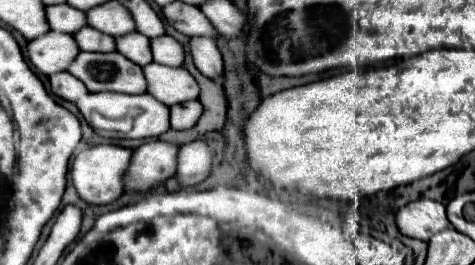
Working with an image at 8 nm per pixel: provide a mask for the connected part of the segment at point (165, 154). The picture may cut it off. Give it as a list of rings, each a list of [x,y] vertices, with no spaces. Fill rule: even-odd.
[[[161,140],[141,144],[131,154],[131,164],[125,172],[125,192],[149,192],[171,178],[175,166],[177,146]]]

